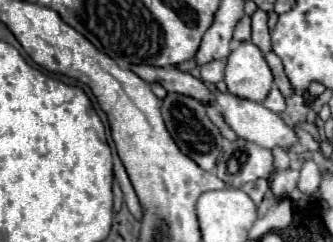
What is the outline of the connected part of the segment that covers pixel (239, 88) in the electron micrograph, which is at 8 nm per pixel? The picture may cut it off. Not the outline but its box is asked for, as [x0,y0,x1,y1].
[226,42,272,102]

